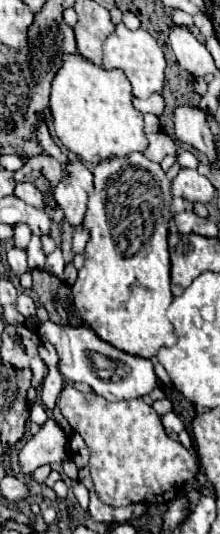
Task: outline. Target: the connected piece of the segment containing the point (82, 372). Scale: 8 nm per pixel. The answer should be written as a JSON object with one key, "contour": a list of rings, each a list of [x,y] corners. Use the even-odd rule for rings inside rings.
{"contour":[[[46,321],[38,327],[38,333],[40,333],[42,341],[50,341],[56,347],[58,357],[60,357],[58,369],[68,381],[88,383],[94,393],[102,395],[108,401],[142,397],[142,395],[150,393],[158,383],[158,377],[154,373],[154,365],[150,359],[134,357],[134,355],[128,355],[128,353],[108,345],[86,325],[76,329],[76,327],[60,327],[52,321]]]}

